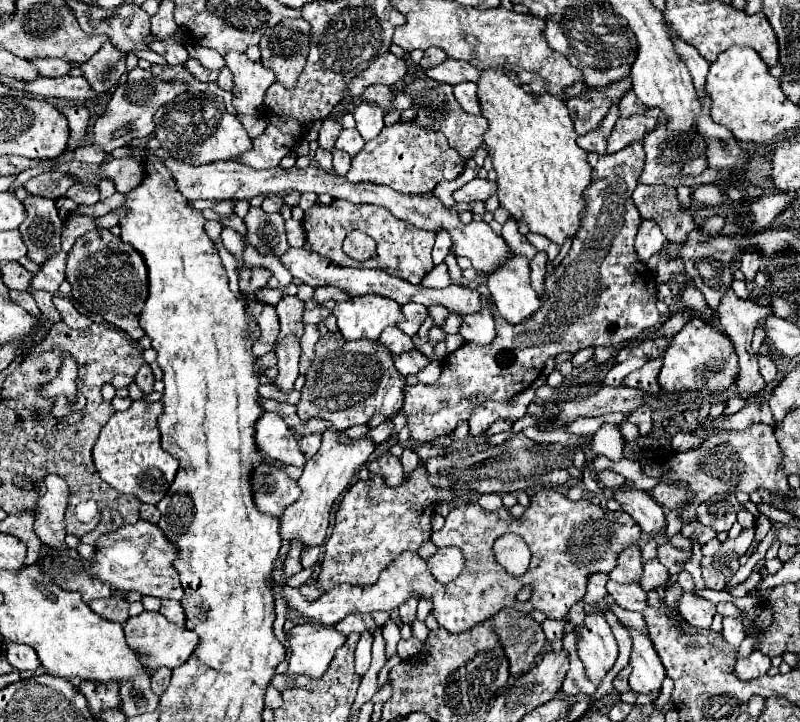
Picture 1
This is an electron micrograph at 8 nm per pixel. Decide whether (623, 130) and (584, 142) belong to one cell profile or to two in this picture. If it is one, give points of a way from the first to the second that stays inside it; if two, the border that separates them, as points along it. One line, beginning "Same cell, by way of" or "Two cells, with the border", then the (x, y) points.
Two cells, with the border (607, 152), (606, 147), (608, 137), (610, 136), (610, 133), (612, 132), (614, 125), (618, 122), (618, 119), (621, 119), (621, 117)

